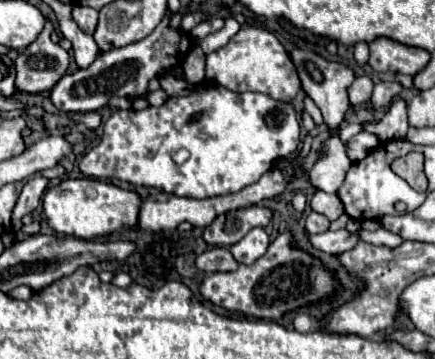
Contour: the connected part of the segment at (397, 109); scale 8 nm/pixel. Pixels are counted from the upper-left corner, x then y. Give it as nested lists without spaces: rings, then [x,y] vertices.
[[[396,98],[388,112],[376,120],[376,122],[364,122],[362,128],[370,134],[376,134],[382,142],[390,142],[396,138],[406,138],[408,130],[408,118],[406,118],[406,100]]]

